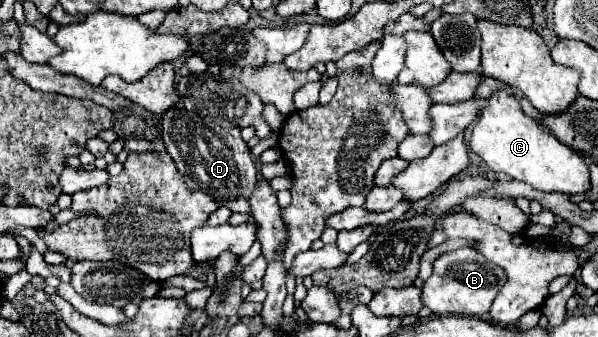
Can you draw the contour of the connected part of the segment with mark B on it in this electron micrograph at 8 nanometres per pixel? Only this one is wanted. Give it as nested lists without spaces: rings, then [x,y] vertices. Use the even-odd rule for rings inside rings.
[[[459,248],[447,254],[441,254],[435,260],[433,274],[431,278],[423,284],[423,304],[435,314],[435,316],[445,316],[445,314],[467,314],[467,316],[481,316],[489,312],[497,292],[505,284],[505,272],[479,256],[473,248]]]

